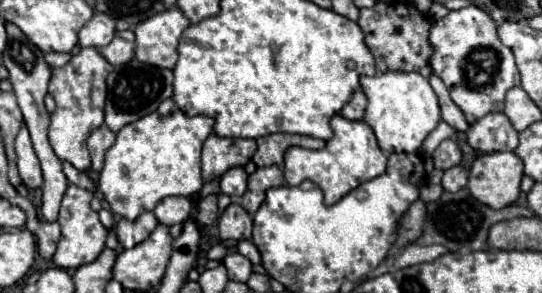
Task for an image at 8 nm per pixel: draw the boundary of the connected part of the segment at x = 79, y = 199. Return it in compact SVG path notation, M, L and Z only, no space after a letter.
M70 185L64 199L62 199L62 207L60 207L60 217L58 217L58 223L62 227L62 239L58 241L58 249L56 253L52 255L52 261L56 267L62 267L62 269L76 269L80 265L86 265L86 263L92 263L100 251L104 249L104 243L106 243L106 227L100 223L98 219L98 213L94 213L90 209L90 201L92 201L94 193L86 191L86 189L80 189L76 185Z

